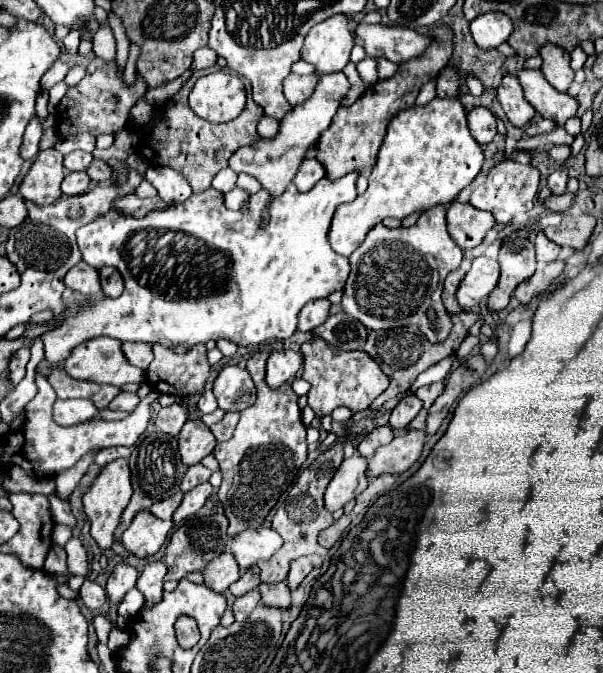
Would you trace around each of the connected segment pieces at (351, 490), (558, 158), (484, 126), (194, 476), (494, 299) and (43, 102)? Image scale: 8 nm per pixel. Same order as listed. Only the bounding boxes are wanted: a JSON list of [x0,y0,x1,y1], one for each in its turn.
[[323,452,369,512],[547,146,571,164],[467,106,497,144],[179,464,211,492],[489,238,535,312],[36,90,49,121]]

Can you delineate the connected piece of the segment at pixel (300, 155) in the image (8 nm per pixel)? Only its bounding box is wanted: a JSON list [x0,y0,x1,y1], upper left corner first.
[229,72,349,196]

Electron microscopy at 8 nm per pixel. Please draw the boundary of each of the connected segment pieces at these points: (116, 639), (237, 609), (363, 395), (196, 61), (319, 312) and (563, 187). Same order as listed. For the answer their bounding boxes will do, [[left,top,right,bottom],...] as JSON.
[[107,628,129,654],[233,590,259,622],[301,338,389,422],[191,48,217,70],[297,300,331,332],[547,168,567,194]]

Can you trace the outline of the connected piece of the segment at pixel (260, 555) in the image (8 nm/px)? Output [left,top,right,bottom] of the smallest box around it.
[233,528,283,570]

